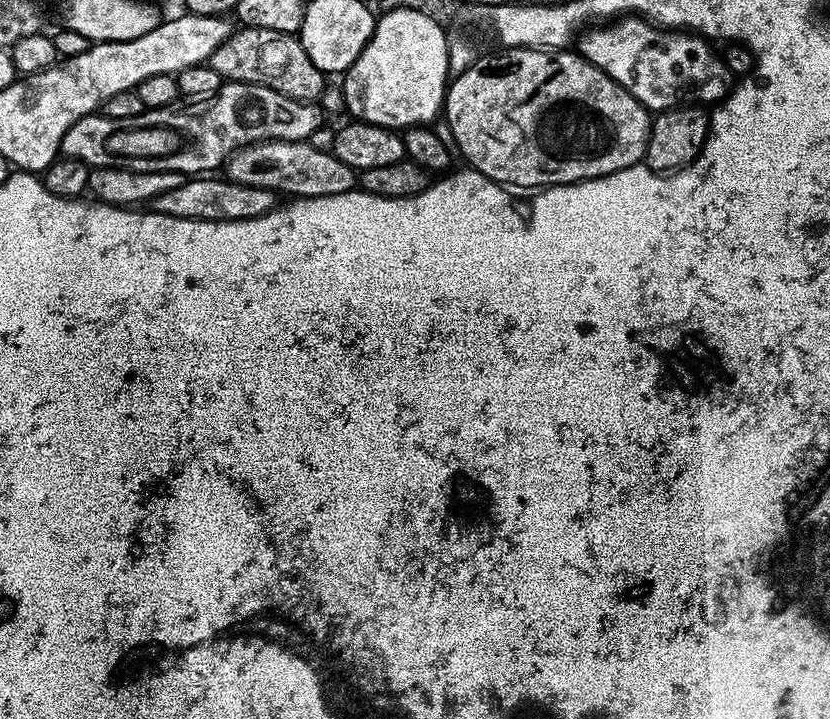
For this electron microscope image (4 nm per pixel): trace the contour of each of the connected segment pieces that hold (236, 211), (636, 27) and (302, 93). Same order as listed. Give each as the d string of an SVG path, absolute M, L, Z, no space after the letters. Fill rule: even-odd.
M216 174L193 175L182 182L182 186L174 186L174 190L166 190L166 194L158 194L150 201L151 211L166 214L170 218L190 218L206 222L226 222L227 220L249 220L271 212L277 207L277 193L239 184L227 178L219 180Z
M636 14L613 19L603 26L589 27L579 33L579 55L601 68L653 113L677 107L683 100L704 106L723 101L734 87L734 77L723 59L717 53L715 56L700 36L656 27L664 26L657 26Z
M237 27L226 42L222 42L222 46L210 54L206 63L218 73L221 81L270 86L270 90L278 90L278 94L286 94L286 98L305 102L319 101L326 87L325 73L310 62L310 54L306 54L299 39L290 32Z

